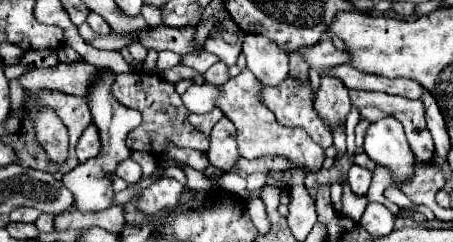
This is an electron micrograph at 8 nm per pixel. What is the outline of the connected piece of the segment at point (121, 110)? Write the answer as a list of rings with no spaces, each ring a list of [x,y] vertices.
[[[101,68],[101,80],[97,80],[97,84],[93,84],[93,92],[85,96],[89,100],[93,124],[99,128],[99,138],[101,138],[99,156],[87,160],[85,164],[79,164],[61,180],[65,182],[65,188],[73,192],[73,208],[81,212],[101,212],[113,206],[113,174],[117,170],[117,164],[131,156],[131,150],[125,146],[125,138],[133,128],[137,128],[137,124],[141,124],[141,114],[137,110],[125,108],[123,104],[117,104],[117,100],[113,100],[111,94],[113,78],[115,78],[113,70]]]

